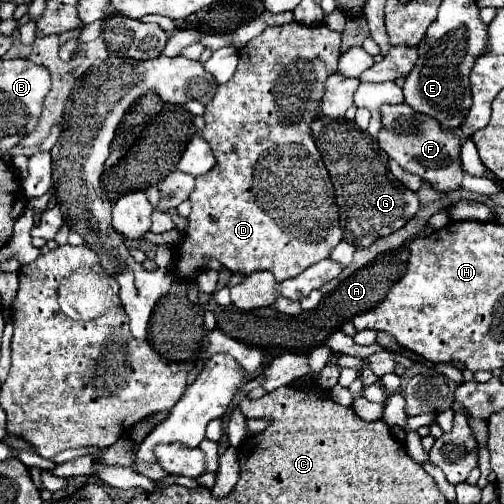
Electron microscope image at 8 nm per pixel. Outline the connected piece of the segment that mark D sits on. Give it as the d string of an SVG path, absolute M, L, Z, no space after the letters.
M290 22L286 26L268 26L260 36L256 36L254 40L250 40L242 50L240 50L240 64L238 70L234 74L234 78L222 86L218 86L214 98L210 104L206 104L206 112L204 112L204 128L200 132L200 136L210 144L216 164L210 172L206 172L204 176L196 178L196 188L190 194L190 202L192 202L192 212L188 218L188 230L184 234L184 238L172 246L172 274L186 278L186 280L194 280L198 278L198 274L202 274L206 270L206 260L214 258L218 262L222 262L224 268L232 270L232 272L242 272L242 274L250 274L256 270L270 270L274 274L274 278L278 282L284 282L288 278L294 278L298 274L302 274L308 266L326 260L330 256L330 252L334 250L334 246L342 240L342 230L338 224L338 206L336 206L336 194L334 194L334 186L330 182L330 176L322 164L322 156L318 152L318 146L314 142L314 138L310 136L310 124L318 118L320 114L320 102L324 96L324 82L330 74L334 74L338 70L338 58L340 58L340 34L328 30L324 24L318 26L306 26L306 24L298 24L298 22Z

